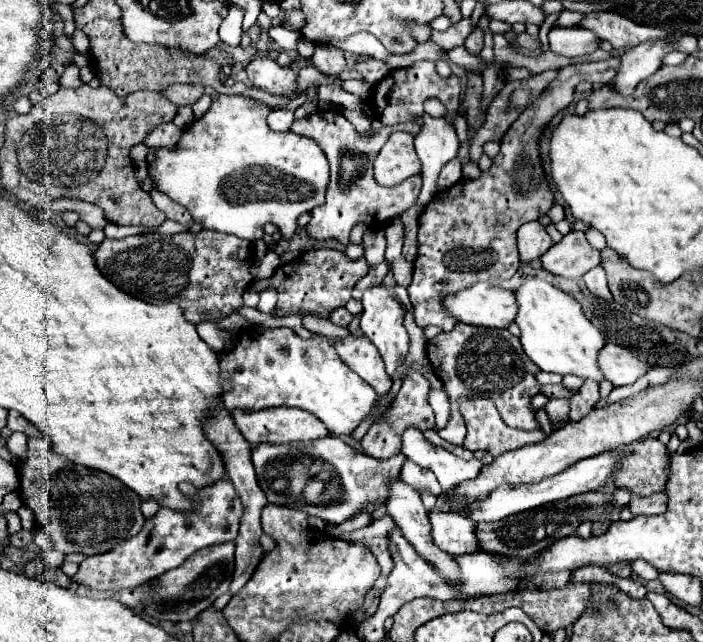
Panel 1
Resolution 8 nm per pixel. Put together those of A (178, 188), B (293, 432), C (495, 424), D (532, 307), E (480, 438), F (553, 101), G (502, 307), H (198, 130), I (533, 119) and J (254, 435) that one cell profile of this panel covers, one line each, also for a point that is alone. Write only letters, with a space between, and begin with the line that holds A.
A H
B J
C E
D
F I
G

